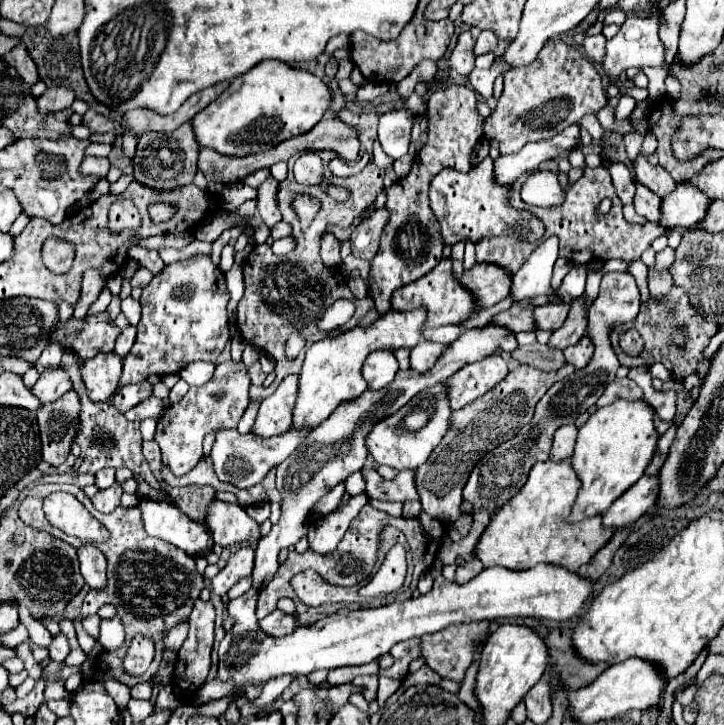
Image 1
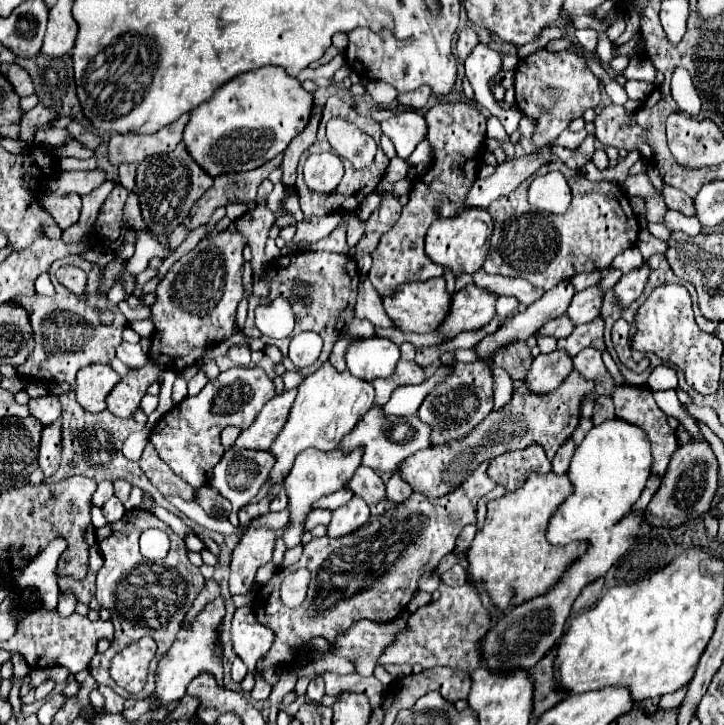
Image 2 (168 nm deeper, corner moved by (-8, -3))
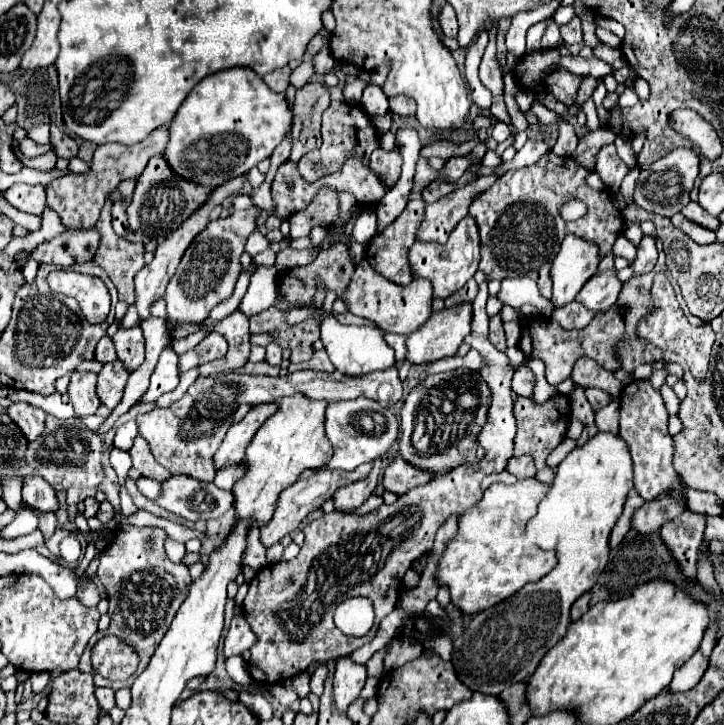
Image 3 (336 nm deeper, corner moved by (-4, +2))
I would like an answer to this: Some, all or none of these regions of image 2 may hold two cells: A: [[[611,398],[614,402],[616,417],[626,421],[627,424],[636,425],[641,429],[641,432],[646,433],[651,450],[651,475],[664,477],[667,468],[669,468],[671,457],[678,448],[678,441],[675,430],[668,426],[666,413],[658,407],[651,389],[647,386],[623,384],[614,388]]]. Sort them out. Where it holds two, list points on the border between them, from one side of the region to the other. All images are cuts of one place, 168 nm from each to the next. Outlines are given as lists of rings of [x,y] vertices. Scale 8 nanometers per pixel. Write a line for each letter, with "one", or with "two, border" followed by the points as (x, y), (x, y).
A: one

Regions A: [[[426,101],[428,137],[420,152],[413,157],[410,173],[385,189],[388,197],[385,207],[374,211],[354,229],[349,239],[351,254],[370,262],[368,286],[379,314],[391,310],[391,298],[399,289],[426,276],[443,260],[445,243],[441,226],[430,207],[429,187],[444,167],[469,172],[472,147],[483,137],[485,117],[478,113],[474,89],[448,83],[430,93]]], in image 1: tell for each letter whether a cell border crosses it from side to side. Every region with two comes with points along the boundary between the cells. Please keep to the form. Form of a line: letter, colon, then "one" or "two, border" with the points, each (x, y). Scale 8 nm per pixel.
A: two, border (385, 206), (387, 213), (386, 221), (381, 229), (378, 249), (371, 258), (371, 261)

